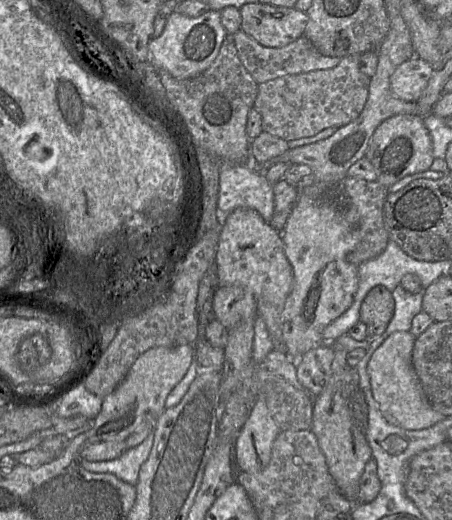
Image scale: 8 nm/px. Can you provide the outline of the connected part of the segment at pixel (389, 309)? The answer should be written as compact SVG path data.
M384 286L372 288L360 307L360 321L367 326L368 339L382 335L395 314L392 293Z

